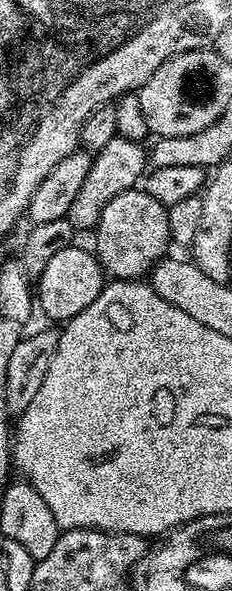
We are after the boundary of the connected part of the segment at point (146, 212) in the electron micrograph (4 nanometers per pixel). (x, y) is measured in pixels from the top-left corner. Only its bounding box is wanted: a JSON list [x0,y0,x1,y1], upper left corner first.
[95,189,170,280]

